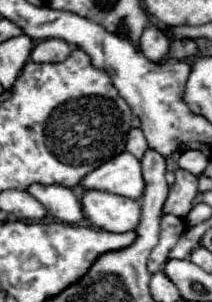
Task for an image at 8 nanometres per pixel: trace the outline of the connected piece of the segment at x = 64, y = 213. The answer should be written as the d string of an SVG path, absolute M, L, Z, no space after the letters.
M32 184L28 192L44 204L44 208L56 216L58 220L66 224L78 224L84 220L84 212L80 206L80 200L74 196L74 192L66 186L52 184L52 186L42 186L42 184Z

